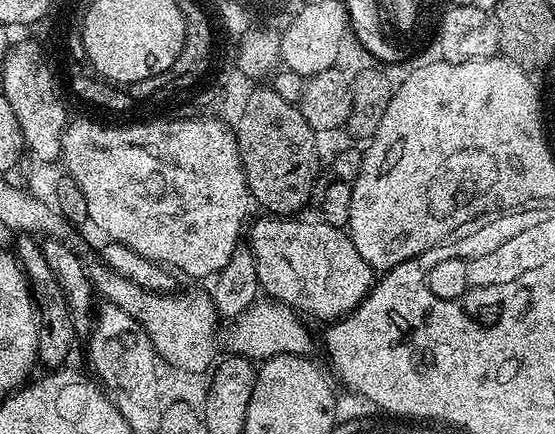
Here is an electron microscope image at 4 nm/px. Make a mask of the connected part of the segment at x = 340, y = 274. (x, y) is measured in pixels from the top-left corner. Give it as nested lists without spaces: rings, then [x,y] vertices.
[[[260,216],[246,234],[246,242],[252,251],[260,289],[269,299],[282,302],[301,315],[313,314],[316,318],[335,320],[349,314],[372,290],[374,271],[362,256],[358,256],[358,248],[354,248],[352,237],[347,229],[331,226],[323,220],[316,222],[299,222],[296,216]]]

